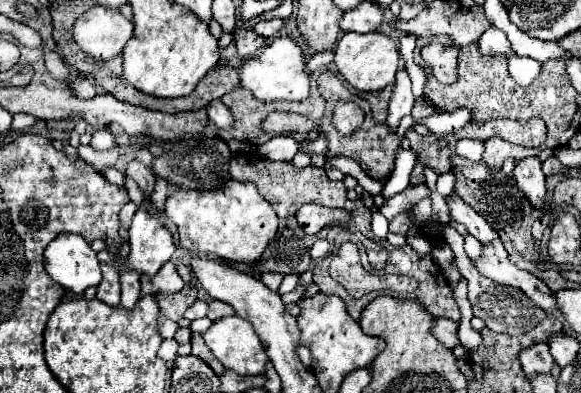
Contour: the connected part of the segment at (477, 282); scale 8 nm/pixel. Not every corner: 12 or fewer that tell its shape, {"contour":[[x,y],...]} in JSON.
{"contour":[[454,217],[442,237],[490,331],[522,335],[546,319],[522,291],[474,269]]}

